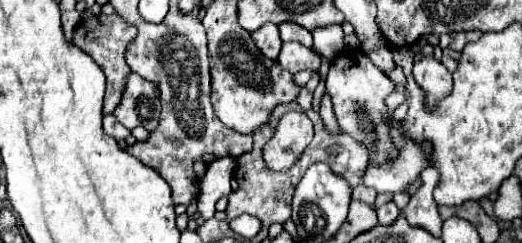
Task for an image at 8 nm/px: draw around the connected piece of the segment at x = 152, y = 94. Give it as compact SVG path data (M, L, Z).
M130 72L122 92L122 100L114 110L118 122L128 130L136 126L152 132L160 122L160 90L154 82L142 78L136 72Z

